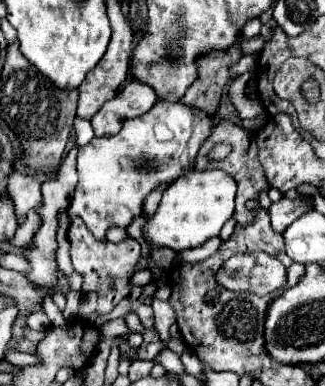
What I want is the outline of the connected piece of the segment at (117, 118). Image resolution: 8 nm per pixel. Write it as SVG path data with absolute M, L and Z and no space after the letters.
M129 81L123 85L123 91L107 101L91 119L97 137L115 135L123 127L123 119L133 119L147 113L155 105L157 97L149 85L141 81Z

